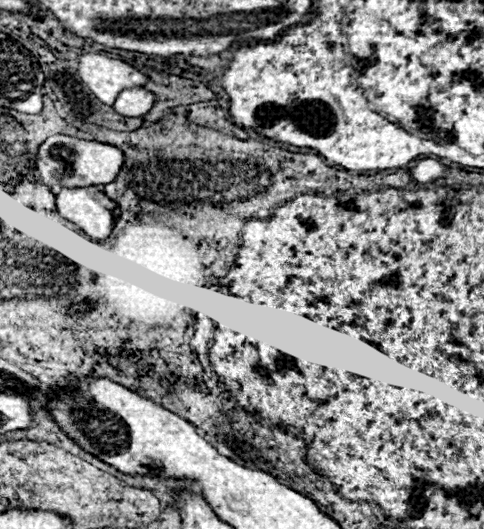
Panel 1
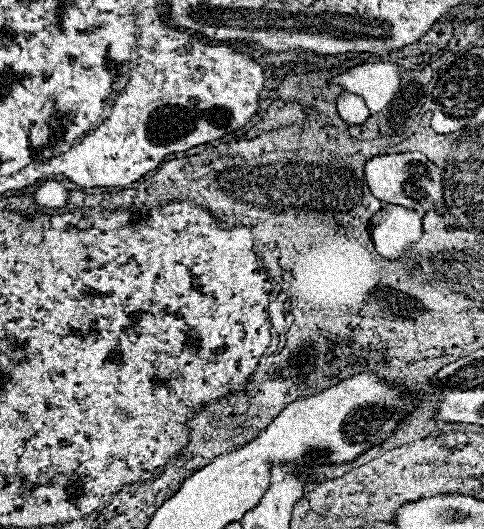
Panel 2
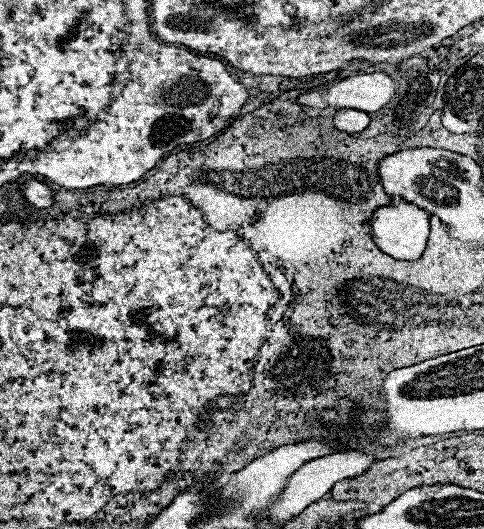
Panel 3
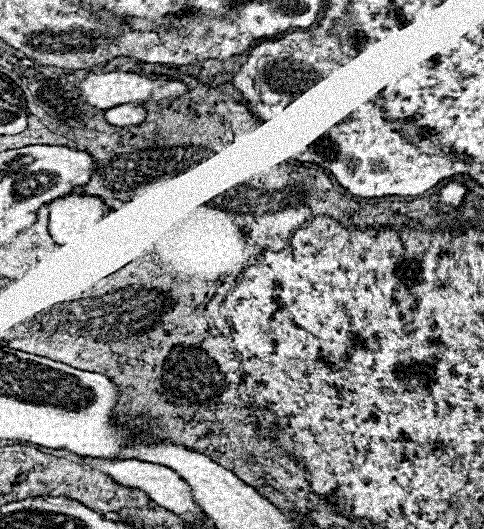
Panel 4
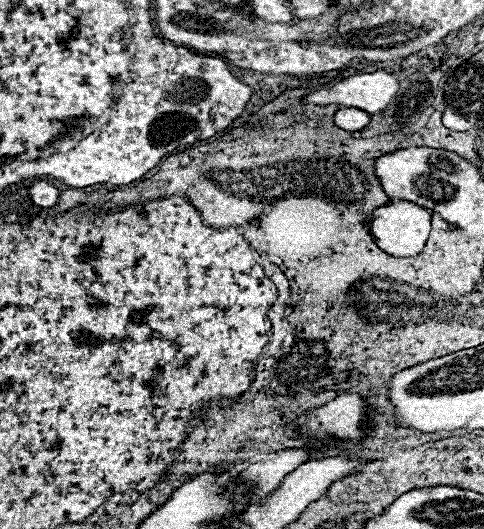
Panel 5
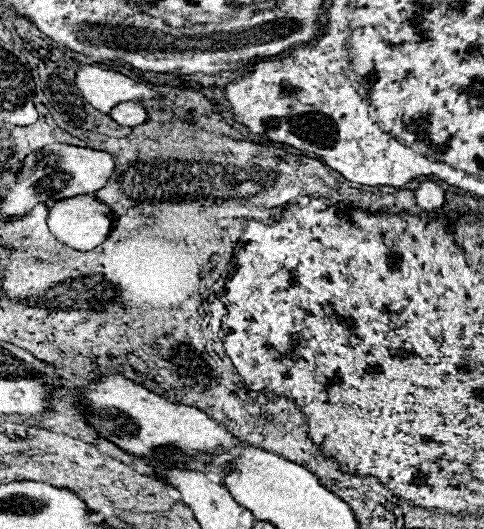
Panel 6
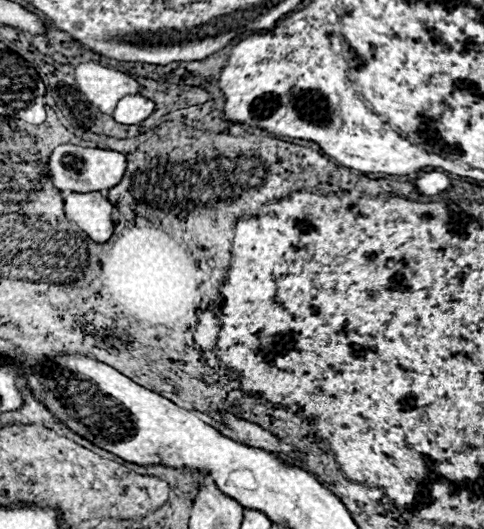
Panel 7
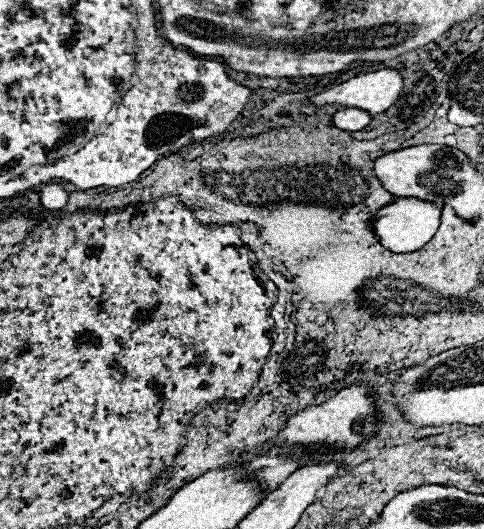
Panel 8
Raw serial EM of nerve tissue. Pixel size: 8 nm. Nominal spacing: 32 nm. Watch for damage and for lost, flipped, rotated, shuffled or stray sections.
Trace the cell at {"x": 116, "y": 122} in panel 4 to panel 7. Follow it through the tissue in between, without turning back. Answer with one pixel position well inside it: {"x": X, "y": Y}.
{"x": 133, "y": 109}

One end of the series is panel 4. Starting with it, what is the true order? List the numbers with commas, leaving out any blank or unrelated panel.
4, 3, 5, 8, 6, 2, 1, 7

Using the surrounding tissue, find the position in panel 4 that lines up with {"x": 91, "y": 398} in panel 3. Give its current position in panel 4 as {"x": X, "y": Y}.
{"x": 407, "y": 426}

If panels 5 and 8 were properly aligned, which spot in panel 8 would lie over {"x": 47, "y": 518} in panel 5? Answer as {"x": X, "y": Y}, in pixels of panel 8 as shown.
{"x": 48, "y": 519}

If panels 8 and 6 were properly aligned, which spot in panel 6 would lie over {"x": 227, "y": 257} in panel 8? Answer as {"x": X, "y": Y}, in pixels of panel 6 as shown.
{"x": 258, "y": 253}

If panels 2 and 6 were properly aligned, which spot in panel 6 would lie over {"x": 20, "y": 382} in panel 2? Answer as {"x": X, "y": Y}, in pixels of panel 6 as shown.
{"x": 465, "y": 396}

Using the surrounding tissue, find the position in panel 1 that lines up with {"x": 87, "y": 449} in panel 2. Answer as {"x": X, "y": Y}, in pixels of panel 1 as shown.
{"x": 403, "y": 461}

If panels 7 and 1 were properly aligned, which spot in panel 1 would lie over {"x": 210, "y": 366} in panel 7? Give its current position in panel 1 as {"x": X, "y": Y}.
{"x": 205, "y": 371}

